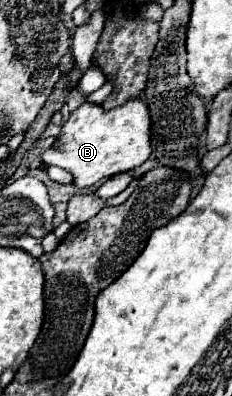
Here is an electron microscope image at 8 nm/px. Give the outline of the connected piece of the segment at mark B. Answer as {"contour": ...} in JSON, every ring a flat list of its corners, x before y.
{"contour":[[130,98,126,104,106,110,102,104,84,102,62,124,62,150,46,150,42,162,46,166,60,166,74,174,74,184,84,188,104,178,130,172,142,166,150,154,150,112,142,98]]}

